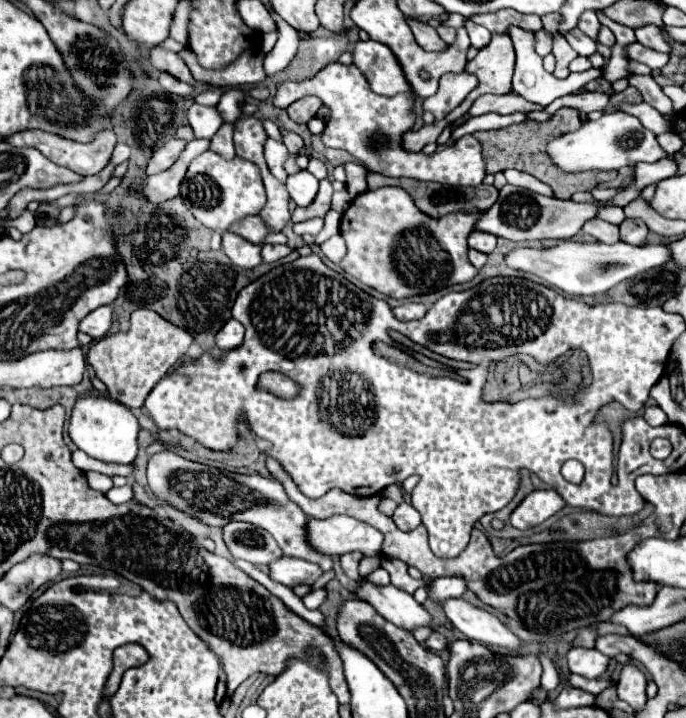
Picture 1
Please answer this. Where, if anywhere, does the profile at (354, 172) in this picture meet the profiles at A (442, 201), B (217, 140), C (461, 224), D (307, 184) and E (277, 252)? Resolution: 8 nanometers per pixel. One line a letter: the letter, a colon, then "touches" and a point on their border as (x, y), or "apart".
A: touches (366, 181)
B: apart
C: touches (360, 193)
D: apart
E: apart

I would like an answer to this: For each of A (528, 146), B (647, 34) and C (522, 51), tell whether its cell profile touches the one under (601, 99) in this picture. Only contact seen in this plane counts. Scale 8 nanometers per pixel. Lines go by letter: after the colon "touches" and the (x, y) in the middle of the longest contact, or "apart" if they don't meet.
A: touches (569, 107)
B: apart
C: touches (560, 96)

